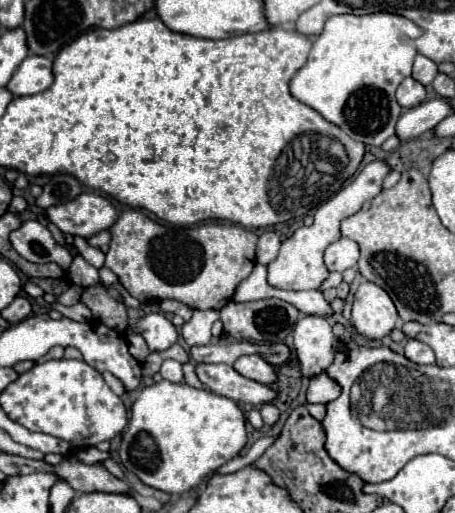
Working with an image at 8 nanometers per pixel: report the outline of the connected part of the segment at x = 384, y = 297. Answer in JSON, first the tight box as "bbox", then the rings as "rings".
{"bbox":[350,282,398,340],"rings":[[[362,282],[354,294],[350,324],[368,340],[382,340],[398,322],[396,306],[390,296],[372,282]]]}

